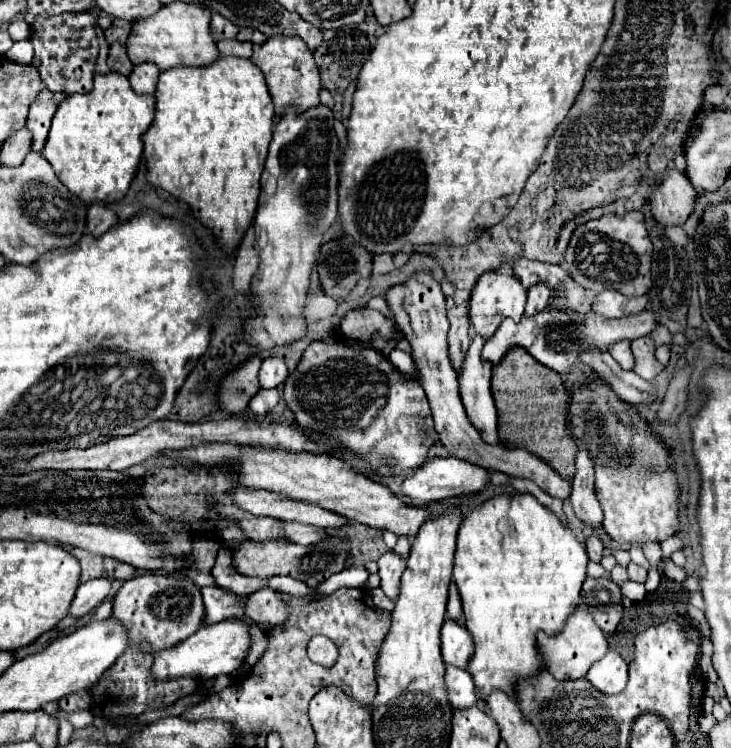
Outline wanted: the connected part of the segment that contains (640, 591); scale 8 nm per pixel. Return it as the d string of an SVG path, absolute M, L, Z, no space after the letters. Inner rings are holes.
M627 580L620 586L622 595L629 598L632 602L639 602L643 600L647 594L644 584L641 582L633 582L633 580Z

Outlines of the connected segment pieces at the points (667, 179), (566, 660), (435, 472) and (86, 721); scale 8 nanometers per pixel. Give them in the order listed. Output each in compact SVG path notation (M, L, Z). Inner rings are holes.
M667 170L653 188L653 194L649 198L649 210L653 218L661 224L681 224L693 210L697 192L693 190L689 178L679 170Z
M575 610L567 618L565 628L559 634L549 636L545 632L537 632L537 650L539 650L539 656L543 660L543 666L557 680L577 680L577 678L585 678L591 664L605 656L607 640L605 640L605 634L601 632L601 628L593 622L589 612Z
M433 456L429 460L423 462L423 466L415 468L413 474L409 474L403 484L401 484L401 492L403 496L409 496L411 500L417 502L435 502L435 500L445 500L451 496L463 496L463 494L475 494L479 490L483 490L489 482L487 470L471 464L467 460L459 460L455 456Z
M61 709L55 713L58 719L67 719L75 729L84 728L93 723L94 716L89 710L67 713Z

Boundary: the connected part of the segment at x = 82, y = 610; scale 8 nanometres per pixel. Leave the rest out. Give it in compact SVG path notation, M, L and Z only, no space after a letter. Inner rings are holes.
M93 578L93 580L81 584L71 602L69 616L71 618L87 616L93 608L97 608L103 602L103 598L109 594L109 588L111 588L109 578Z

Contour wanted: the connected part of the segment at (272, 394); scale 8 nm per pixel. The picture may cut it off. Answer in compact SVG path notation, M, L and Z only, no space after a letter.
M259 390L253 402L249 402L249 410L257 420L261 420L271 410L271 406L277 406L277 400L279 400L277 390Z

